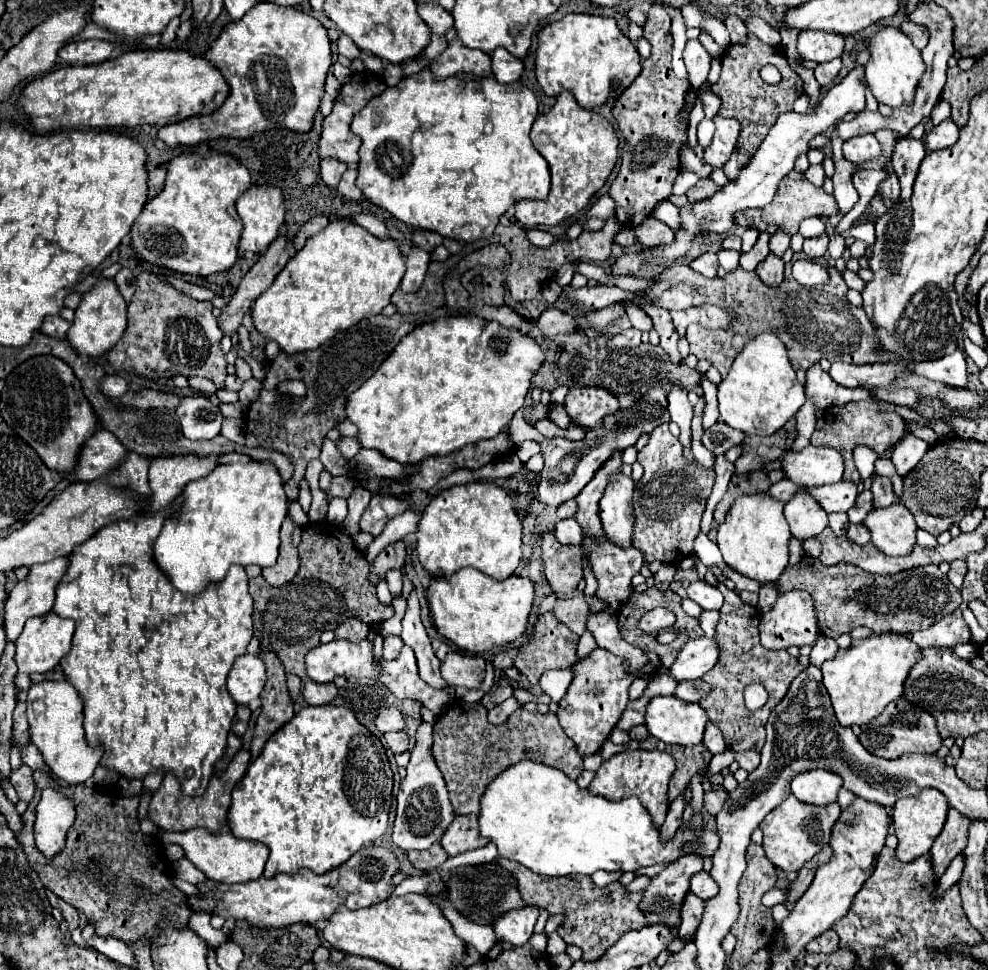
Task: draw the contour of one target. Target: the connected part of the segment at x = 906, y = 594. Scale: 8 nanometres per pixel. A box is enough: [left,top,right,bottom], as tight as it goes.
[775,555,961,639]

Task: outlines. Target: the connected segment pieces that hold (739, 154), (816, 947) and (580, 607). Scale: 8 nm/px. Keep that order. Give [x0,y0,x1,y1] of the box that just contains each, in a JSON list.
[[711,33,803,179],[805,929,839,953],[551,595,589,635]]

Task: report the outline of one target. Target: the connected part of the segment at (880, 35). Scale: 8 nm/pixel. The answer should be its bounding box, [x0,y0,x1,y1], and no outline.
[865,27,925,107]

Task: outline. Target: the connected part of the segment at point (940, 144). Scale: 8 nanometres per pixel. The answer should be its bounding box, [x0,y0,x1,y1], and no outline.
[927,119,959,151]

